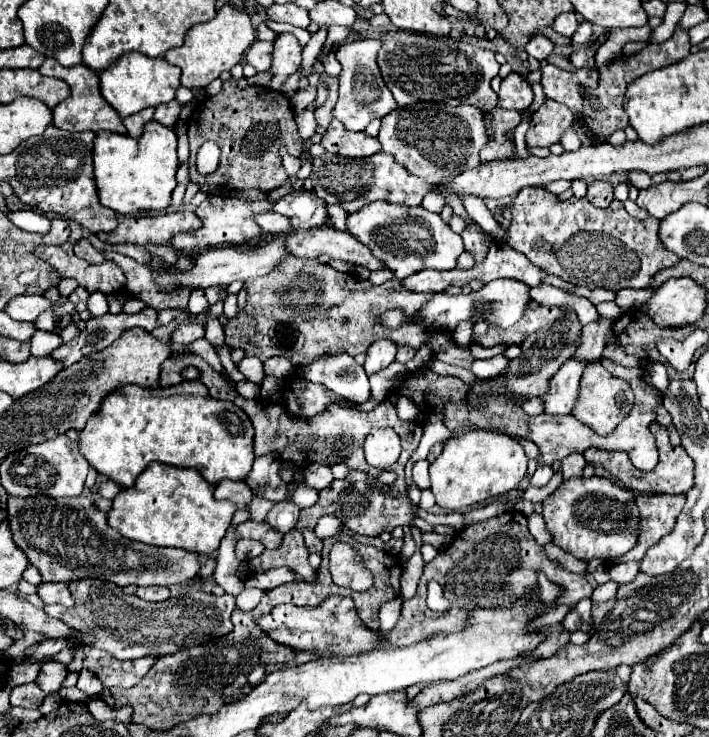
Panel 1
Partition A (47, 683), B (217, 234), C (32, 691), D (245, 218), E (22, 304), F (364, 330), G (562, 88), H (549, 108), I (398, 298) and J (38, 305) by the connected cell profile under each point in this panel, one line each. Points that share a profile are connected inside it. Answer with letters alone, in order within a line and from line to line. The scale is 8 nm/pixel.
A
B D
C
E J
F I
G
H

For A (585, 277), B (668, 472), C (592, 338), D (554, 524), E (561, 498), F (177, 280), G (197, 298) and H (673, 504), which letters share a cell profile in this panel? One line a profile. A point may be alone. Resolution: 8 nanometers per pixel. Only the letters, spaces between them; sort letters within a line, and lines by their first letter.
A
B
C
D E
F
G
H

